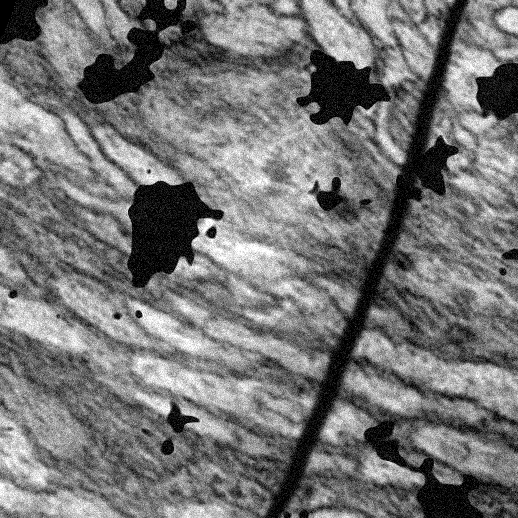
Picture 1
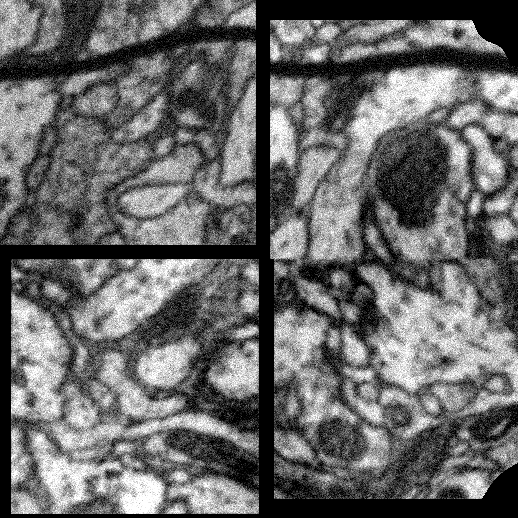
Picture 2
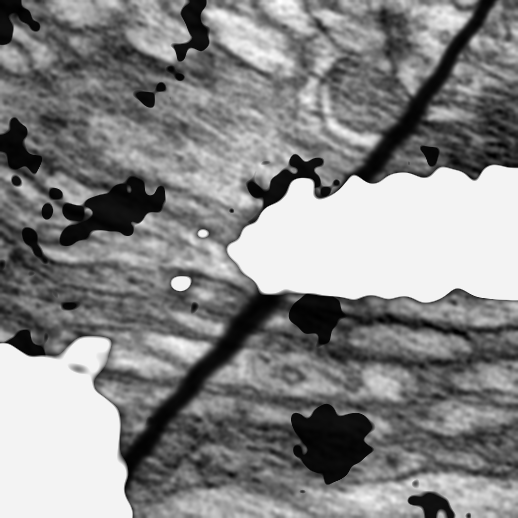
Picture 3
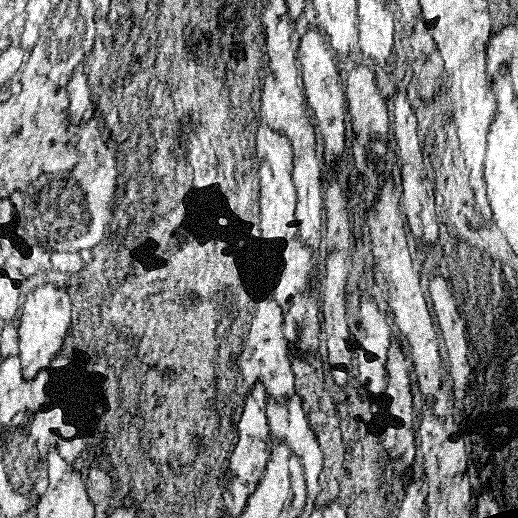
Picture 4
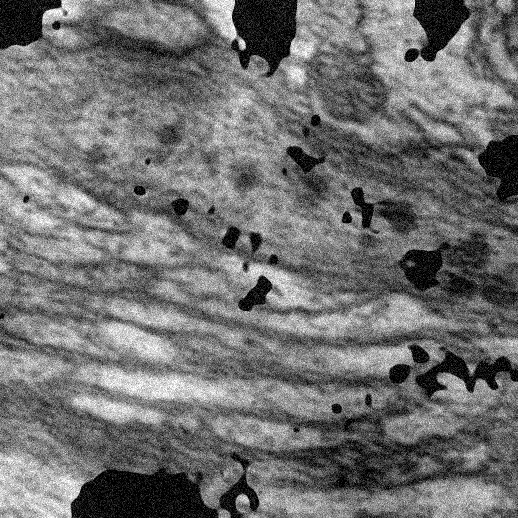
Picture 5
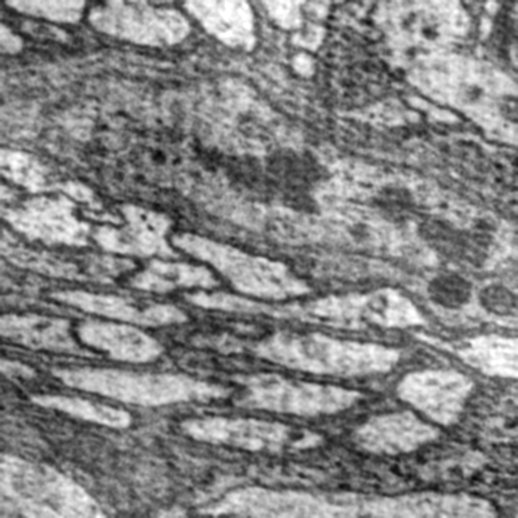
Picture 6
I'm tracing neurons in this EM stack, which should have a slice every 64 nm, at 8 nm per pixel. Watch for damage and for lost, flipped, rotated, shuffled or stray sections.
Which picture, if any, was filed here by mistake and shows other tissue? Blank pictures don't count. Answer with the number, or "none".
2

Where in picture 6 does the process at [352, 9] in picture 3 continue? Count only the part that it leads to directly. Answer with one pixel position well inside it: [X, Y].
[361, 9]

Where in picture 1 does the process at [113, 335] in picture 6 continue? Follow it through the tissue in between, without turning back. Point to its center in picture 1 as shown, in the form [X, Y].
[189, 341]

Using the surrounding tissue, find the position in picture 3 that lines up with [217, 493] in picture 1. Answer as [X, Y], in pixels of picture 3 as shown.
[227, 473]

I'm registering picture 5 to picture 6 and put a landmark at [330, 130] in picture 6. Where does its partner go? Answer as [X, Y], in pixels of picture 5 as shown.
[333, 140]

